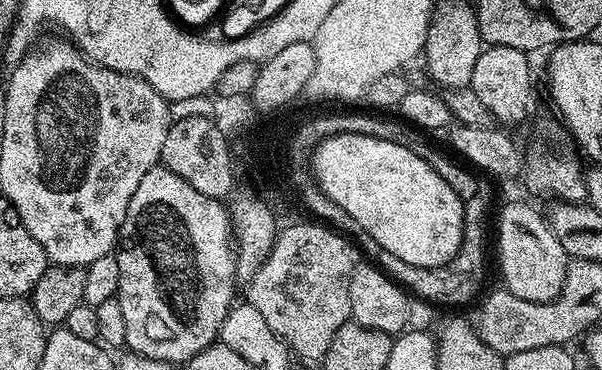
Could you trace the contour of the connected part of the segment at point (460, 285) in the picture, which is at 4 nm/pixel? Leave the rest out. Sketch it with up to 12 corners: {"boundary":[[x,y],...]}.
{"boundary":[[490,225],[470,229],[436,268],[384,265],[394,283],[438,305],[462,305],[480,289]]}

